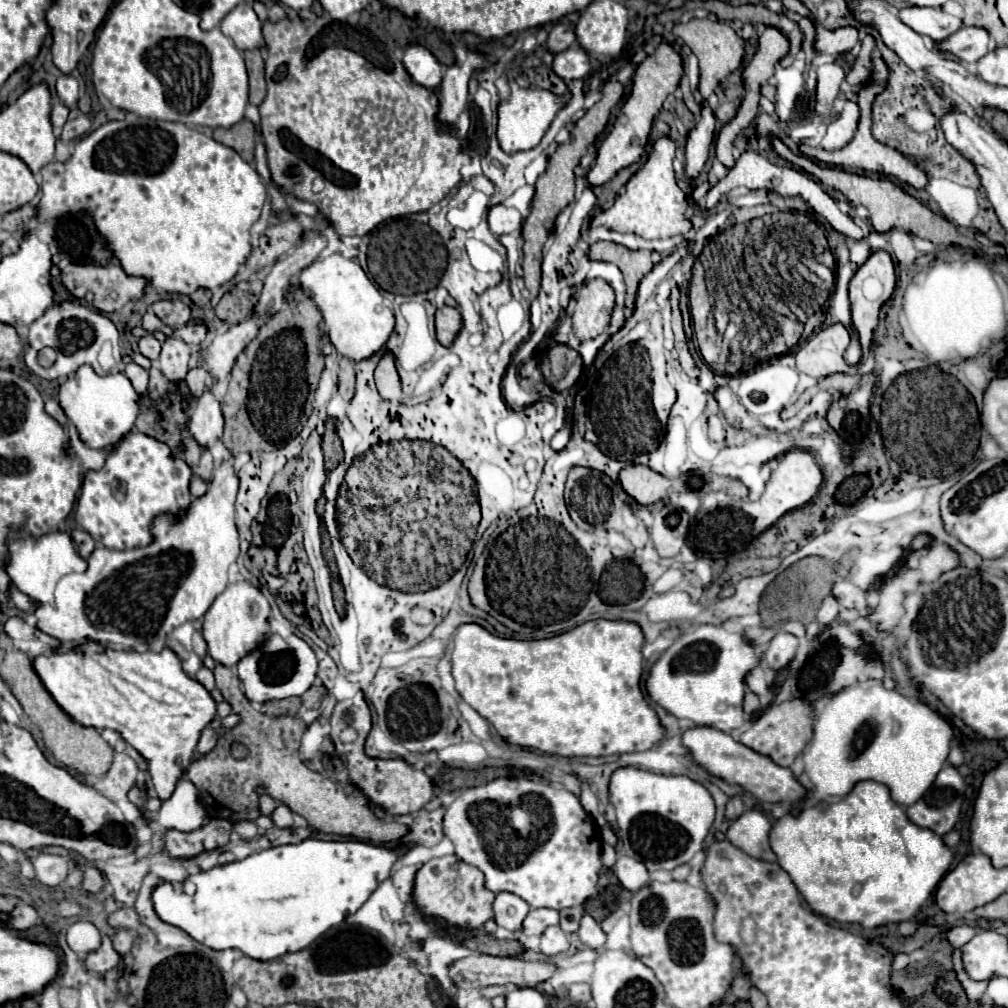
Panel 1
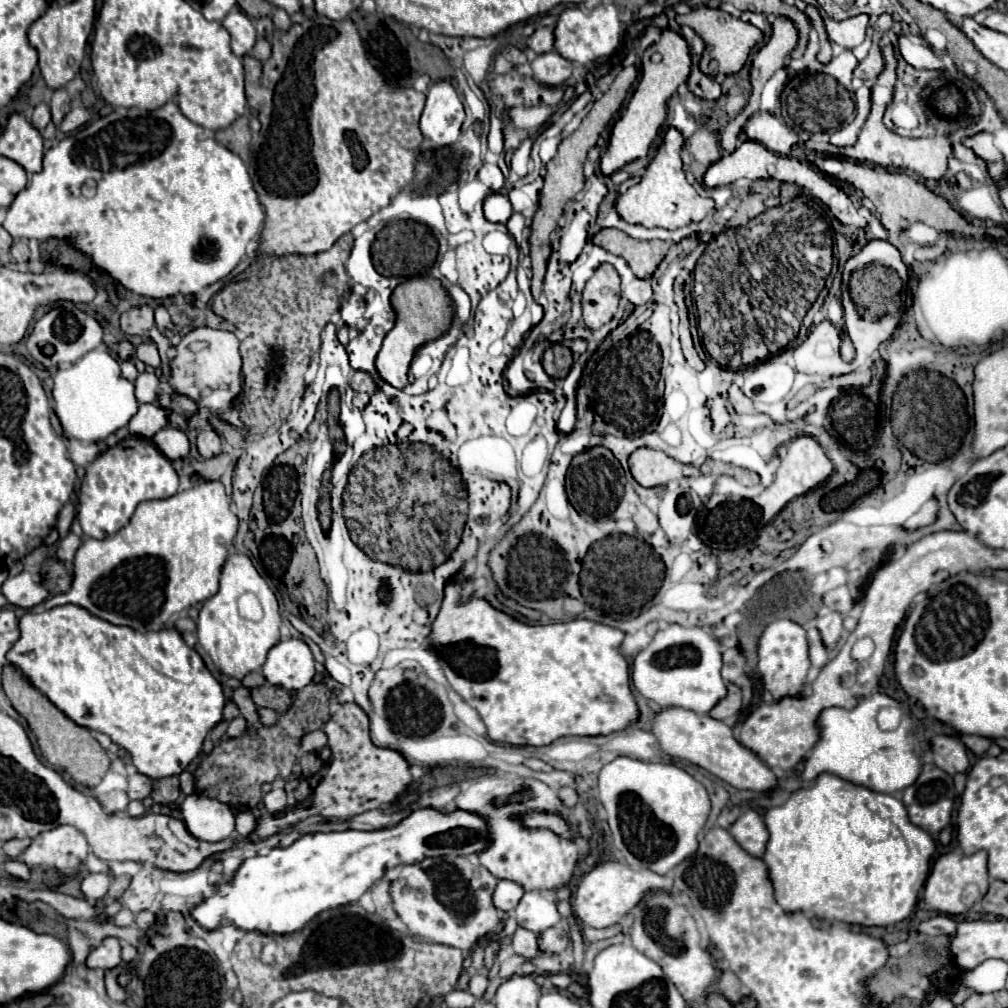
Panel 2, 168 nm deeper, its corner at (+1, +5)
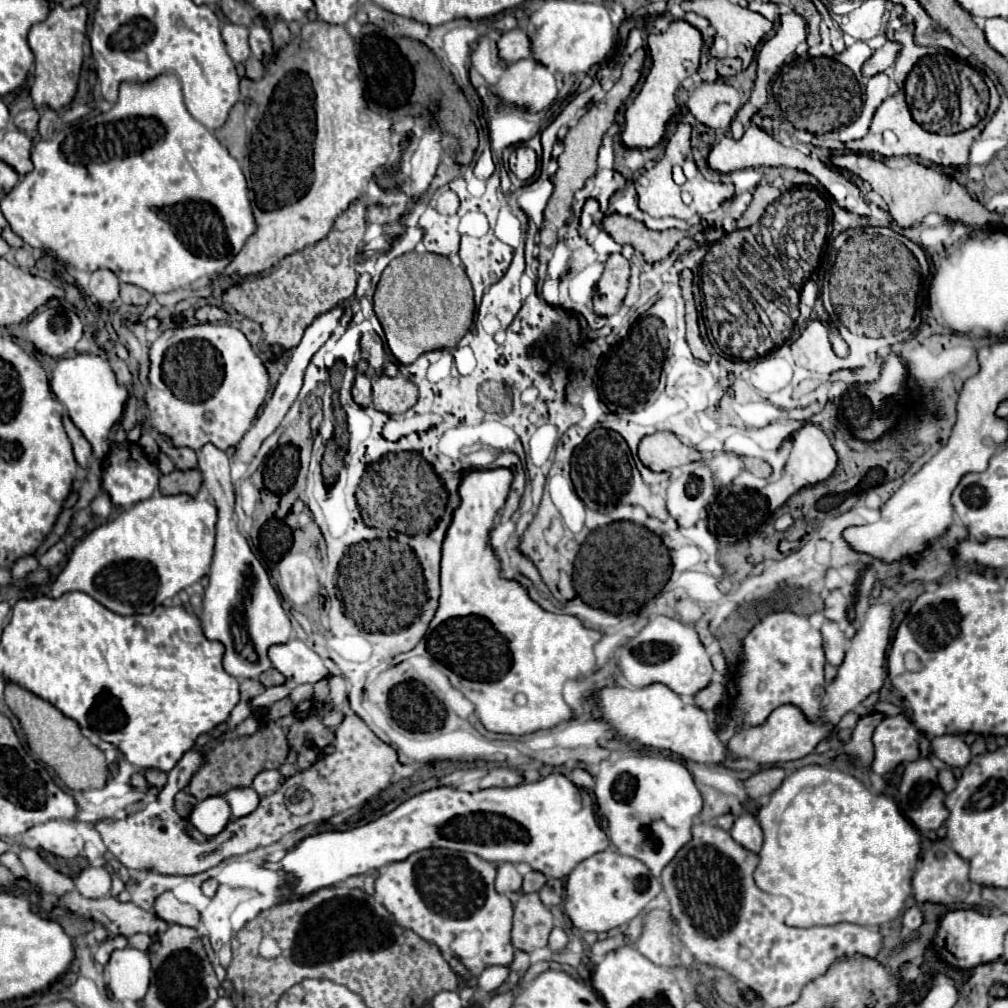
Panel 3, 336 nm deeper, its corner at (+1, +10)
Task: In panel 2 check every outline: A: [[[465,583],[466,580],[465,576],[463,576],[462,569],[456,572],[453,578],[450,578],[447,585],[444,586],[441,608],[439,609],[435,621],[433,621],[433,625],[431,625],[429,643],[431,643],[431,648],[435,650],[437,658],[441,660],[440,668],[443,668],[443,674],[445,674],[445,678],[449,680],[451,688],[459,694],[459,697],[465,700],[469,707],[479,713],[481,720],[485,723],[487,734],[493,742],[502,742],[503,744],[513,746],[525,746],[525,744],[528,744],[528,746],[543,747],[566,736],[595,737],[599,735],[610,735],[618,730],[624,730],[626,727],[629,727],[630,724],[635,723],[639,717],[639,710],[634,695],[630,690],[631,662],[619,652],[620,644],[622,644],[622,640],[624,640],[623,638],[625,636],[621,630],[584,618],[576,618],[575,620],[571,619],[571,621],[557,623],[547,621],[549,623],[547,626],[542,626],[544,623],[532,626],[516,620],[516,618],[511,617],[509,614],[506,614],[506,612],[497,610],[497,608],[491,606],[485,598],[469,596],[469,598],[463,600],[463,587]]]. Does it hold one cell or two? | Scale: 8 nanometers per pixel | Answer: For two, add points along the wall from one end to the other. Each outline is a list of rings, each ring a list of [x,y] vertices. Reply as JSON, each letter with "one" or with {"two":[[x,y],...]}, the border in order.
{"A":"one"}

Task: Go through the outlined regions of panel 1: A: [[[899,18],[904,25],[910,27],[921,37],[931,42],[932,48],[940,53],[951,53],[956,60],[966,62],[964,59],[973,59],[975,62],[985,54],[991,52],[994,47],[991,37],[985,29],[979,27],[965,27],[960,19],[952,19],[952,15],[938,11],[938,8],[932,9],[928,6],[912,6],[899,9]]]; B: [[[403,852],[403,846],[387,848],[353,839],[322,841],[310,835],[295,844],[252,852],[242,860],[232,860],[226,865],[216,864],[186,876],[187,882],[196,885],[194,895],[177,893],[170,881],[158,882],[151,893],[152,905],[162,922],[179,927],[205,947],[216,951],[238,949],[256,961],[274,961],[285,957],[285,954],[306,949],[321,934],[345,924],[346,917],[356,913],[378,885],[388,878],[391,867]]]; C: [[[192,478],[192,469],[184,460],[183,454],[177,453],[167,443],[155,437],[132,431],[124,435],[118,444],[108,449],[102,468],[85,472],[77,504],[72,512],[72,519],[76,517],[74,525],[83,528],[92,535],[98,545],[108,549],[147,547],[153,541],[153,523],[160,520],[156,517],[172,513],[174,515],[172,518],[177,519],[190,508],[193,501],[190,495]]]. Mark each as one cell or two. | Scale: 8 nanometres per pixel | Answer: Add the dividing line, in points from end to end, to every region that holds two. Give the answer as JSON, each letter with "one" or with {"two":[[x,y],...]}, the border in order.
{"A":{"two":[[963,26],[947,36],[941,39],[934,39],[931,42]]},"B":"one","C":"one"}

